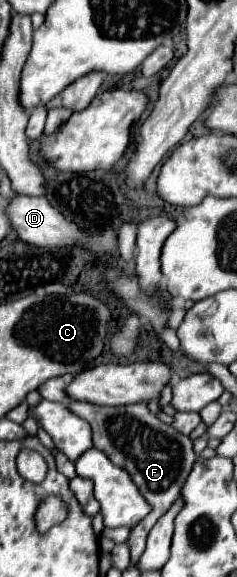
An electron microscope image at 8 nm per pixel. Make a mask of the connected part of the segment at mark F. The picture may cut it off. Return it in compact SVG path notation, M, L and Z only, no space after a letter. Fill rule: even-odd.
M69 399L67 407L77 413L79 417L87 419L93 429L93 443L97 449L107 453L107 457L129 471L133 483L139 487L143 497L151 503L151 513L131 531L129 545L133 559L141 557L145 551L145 541L151 531L151 527L157 523L161 515L169 511L169 507L179 499L181 489L185 485L185 479L195 463L193 443L187 435L177 433L171 425L161 423L149 409L147 403L135 403L135 405L123 405L123 407L103 407L87 401L75 401Z

